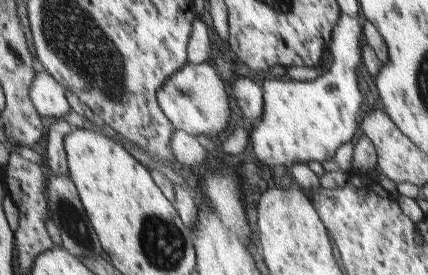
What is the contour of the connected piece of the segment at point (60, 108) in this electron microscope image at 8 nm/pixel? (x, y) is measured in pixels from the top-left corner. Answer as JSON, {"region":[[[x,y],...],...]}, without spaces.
{"region":[[[45,69],[37,73],[30,93],[41,115],[58,120],[72,111],[66,97],[66,90],[67,88]]]}

